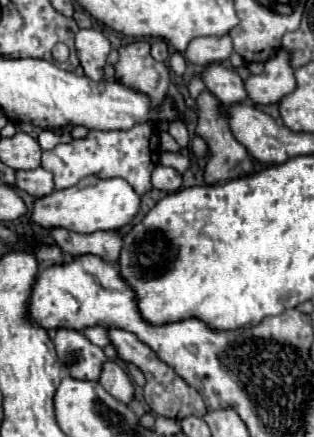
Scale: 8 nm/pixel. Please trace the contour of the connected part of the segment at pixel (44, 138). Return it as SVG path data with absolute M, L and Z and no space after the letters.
M41 131L41 133L39 133L39 137L37 137L37 141L39 141L41 149L53 149L53 147L55 147L55 145L59 145L59 143L69 143L69 141L71 141L71 137L69 137L69 133L55 135L53 131Z

